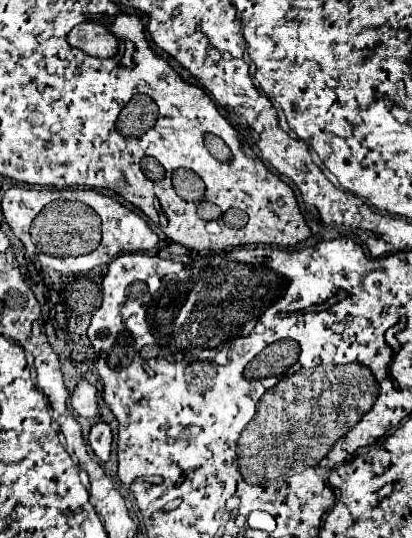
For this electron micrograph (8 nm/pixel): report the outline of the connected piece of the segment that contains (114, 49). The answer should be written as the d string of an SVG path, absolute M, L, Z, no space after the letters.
M83 21L71 29L67 41L91 57L115 57L119 53L119 39L107 25L97 21Z

